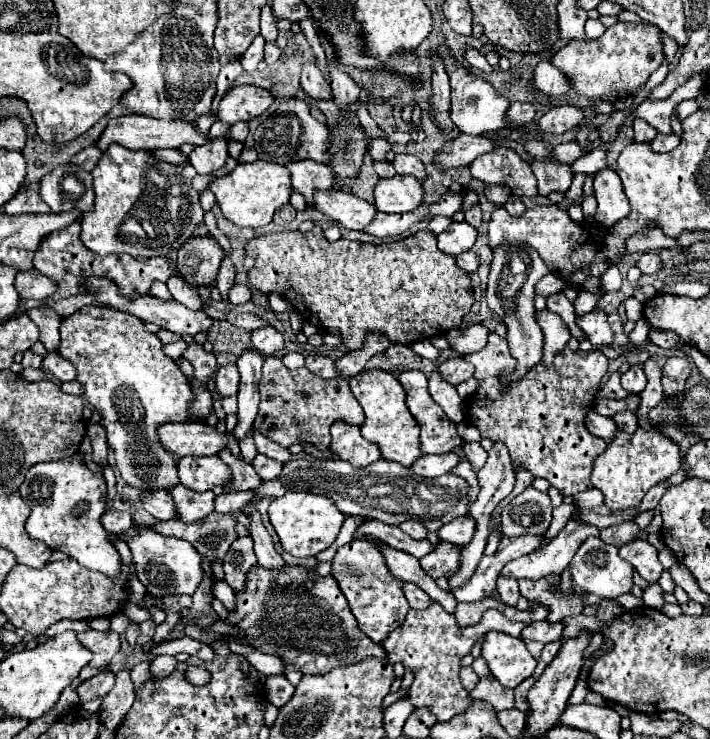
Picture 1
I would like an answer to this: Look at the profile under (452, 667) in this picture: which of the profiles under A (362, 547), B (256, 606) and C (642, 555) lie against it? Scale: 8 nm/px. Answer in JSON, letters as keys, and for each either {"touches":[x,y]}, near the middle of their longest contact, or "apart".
{"A":{"touches":[397,626]},"B":{"touches":[383,651]},"C":"apart"}

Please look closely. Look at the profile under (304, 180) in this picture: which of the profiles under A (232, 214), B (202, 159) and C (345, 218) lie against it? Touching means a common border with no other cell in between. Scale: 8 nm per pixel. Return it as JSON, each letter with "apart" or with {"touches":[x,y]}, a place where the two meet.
{"A":{"touches":[289,176]},"B":"apart","C":{"touches":[315,190]}}

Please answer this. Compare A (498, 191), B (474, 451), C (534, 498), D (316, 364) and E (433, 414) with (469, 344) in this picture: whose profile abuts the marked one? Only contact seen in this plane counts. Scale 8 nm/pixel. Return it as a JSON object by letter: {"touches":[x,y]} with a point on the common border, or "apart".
{"A":"apart","B":"apart","C":"apart","D":"apart","E":"apart"}

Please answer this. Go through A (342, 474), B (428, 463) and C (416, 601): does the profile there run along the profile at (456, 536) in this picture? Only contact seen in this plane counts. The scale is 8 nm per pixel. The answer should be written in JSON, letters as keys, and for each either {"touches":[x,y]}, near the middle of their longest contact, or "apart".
{"A":{"touches":[451,519]},"B":"apart","C":"apart"}

